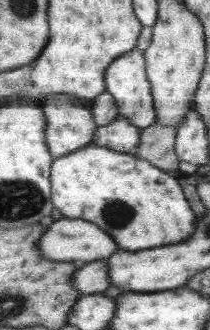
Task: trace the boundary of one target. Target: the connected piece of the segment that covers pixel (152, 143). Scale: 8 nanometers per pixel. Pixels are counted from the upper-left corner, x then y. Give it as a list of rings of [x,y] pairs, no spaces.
[[[159,122],[143,128],[139,137],[139,145],[133,151],[152,163],[164,172],[179,171],[179,156],[175,153],[175,141],[178,128],[176,126],[163,126]]]

